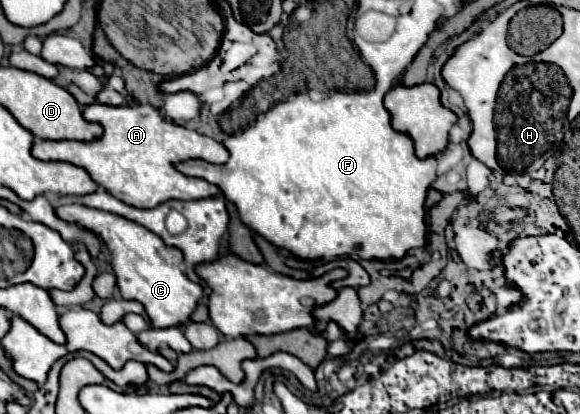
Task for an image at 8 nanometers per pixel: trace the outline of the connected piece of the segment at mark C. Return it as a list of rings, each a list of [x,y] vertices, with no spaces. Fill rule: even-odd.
[[[64,205],[56,209],[58,217],[64,221],[86,227],[102,237],[102,241],[112,251],[112,267],[118,279],[118,287],[124,299],[136,299],[144,305],[146,315],[156,329],[164,327],[182,327],[190,321],[192,311],[198,301],[204,297],[200,285],[192,283],[180,269],[182,251],[174,247],[166,247],[162,239],[142,225],[134,225],[134,221],[126,221],[124,217],[114,217],[112,213],[98,213],[98,209],[86,209],[84,205]]]

